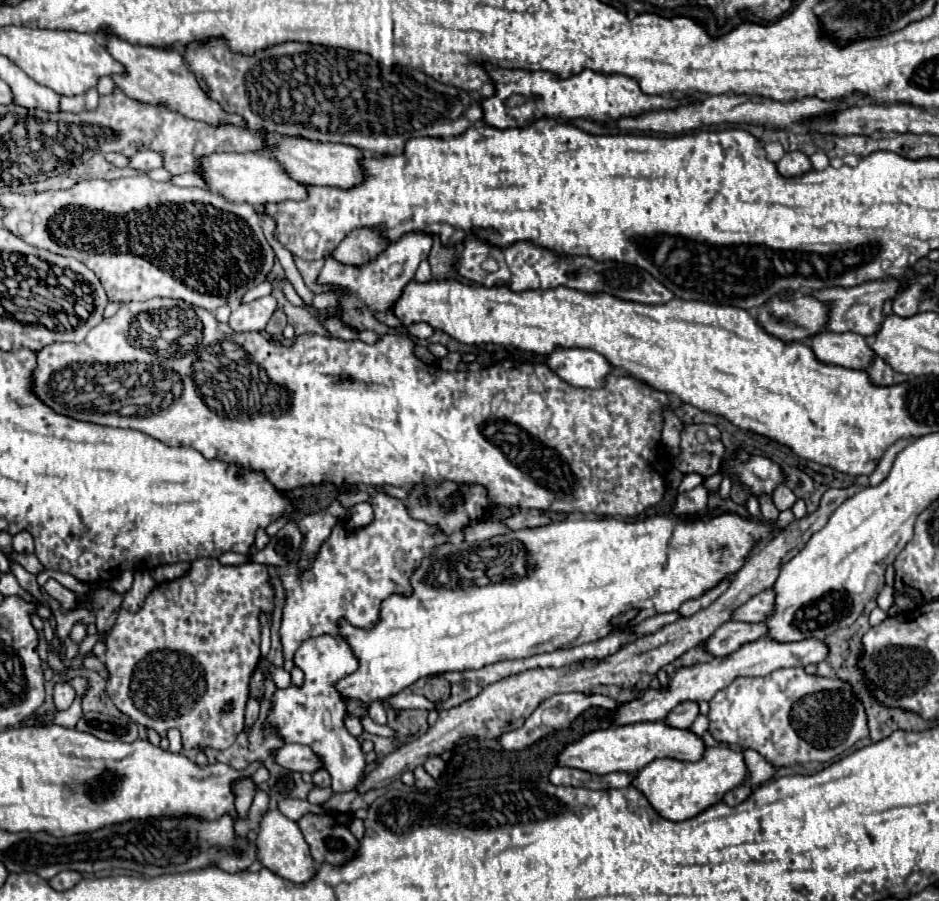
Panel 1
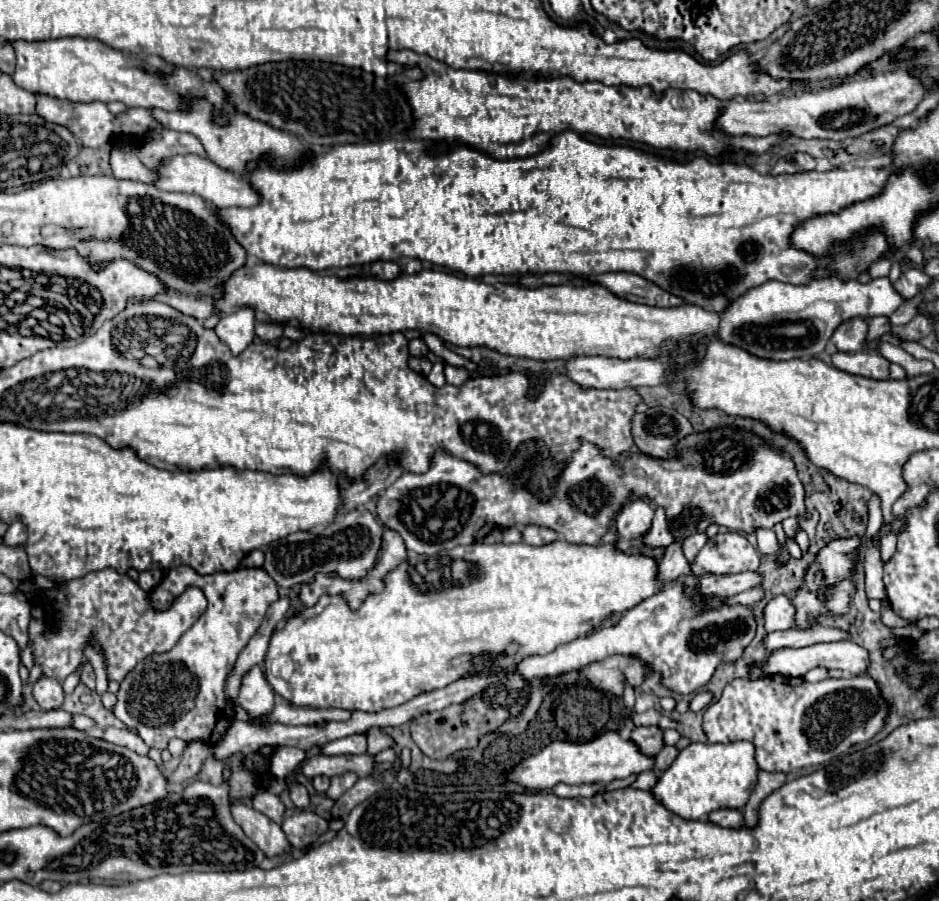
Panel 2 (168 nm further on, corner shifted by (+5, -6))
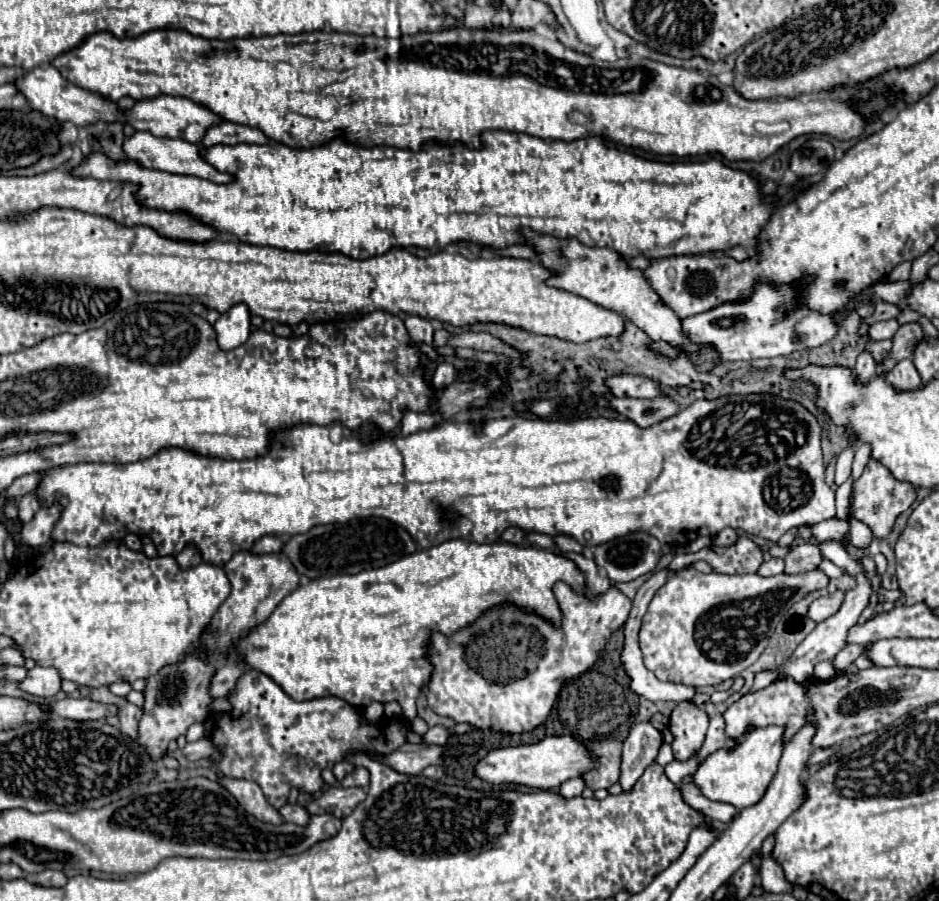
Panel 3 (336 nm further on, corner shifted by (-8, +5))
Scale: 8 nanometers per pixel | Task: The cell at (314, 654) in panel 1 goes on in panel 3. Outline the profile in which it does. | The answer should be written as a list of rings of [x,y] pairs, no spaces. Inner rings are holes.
[[[357,767],[353,773],[349,773],[343,781],[343,787],[367,787],[369,785],[369,771],[365,767]]]

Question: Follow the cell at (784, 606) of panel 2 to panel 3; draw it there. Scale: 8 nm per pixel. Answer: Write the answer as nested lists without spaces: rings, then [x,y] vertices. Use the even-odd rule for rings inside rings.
[[[835,591],[835,593],[829,593],[829,595],[825,595],[825,597],[815,599],[815,601],[809,605],[809,609],[807,609],[809,619],[815,621],[815,623],[819,623],[819,621],[831,617],[831,615],[839,609],[841,601],[843,601],[843,593],[841,593],[841,591]]]

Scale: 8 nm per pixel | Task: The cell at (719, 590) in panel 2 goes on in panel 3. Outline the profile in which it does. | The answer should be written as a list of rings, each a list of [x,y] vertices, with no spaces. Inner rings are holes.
[[[769,559],[761,565],[761,569],[757,569],[757,575],[761,577],[773,577],[773,575],[779,575],[783,571],[783,559]]]

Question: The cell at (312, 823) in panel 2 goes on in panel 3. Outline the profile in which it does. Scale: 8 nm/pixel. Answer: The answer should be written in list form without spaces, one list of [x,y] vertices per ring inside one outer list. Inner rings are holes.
[[[283,805],[279,809],[281,817],[287,821],[287,823],[295,823],[295,825],[309,825],[311,821],[311,813],[303,807],[303,805]]]

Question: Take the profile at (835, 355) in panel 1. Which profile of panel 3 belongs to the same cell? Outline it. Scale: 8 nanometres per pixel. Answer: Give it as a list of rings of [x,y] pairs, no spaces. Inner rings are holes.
[[[911,359],[899,361],[891,371],[885,373],[885,379],[899,391],[911,391],[911,389],[923,387],[923,381]]]

